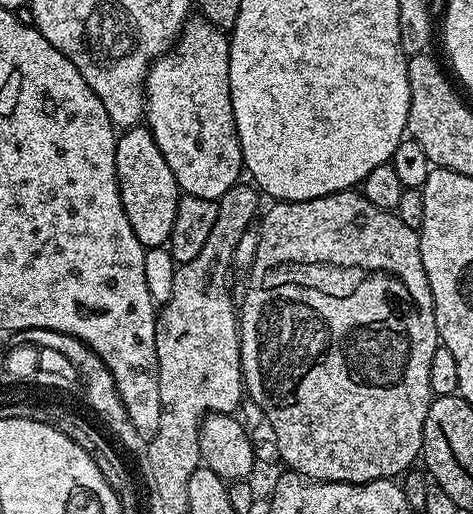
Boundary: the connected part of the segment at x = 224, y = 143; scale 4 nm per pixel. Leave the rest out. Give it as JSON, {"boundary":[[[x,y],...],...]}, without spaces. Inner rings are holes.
{"boundary":[[[203,19],[189,20],[175,45],[148,69],[148,78],[144,81],[146,127],[154,135],[162,155],[166,155],[166,163],[170,163],[170,171],[174,171],[181,194],[198,195],[198,199],[214,202],[219,201],[232,185],[241,180],[244,169],[244,156],[236,134],[236,120],[230,99],[228,42],[225,30],[219,29],[217,25]]]}

